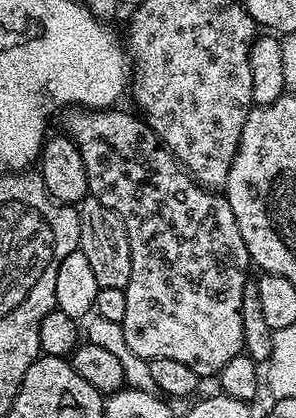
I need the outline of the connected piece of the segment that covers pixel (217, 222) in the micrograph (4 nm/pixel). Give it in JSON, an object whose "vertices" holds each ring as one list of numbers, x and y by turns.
{"vertices":[[68,107,62,110,61,118,63,117,63,125,66,132,70,137,75,140,77,147,81,151,81,160,85,162,85,175,87,176,87,192,90,196,96,197,102,205,109,207,114,211,121,219,121,223,125,227,125,231,129,235,129,251,131,252,131,258,133,259,133,271,129,271,129,283,125,290,125,319,123,320,123,329,125,333,125,340,128,344,129,350,137,356,141,356,146,361,152,361,153,359,177,359,177,363,185,363,185,367,189,367,193,372,200,377,200,379,207,379,207,377,214,378,225,367,225,363,229,363,229,359,233,359,238,353,243,352,243,328,241,327,241,299,243,298,243,288,245,283,249,280,249,273,247,268,252,268,253,262,249,251,245,247,245,239,241,239,241,231,237,227,237,219,233,219,233,207,229,207,226,196,222,192,212,191,210,189,204,189,202,185,199,185,194,179,188,175,186,169,180,165,178,159,171,154,169,149,166,149,159,142,159,137,151,128,147,126,146,121,140,119,134,112,126,113,123,107,112,107,109,109,84,109,82,107]]}

